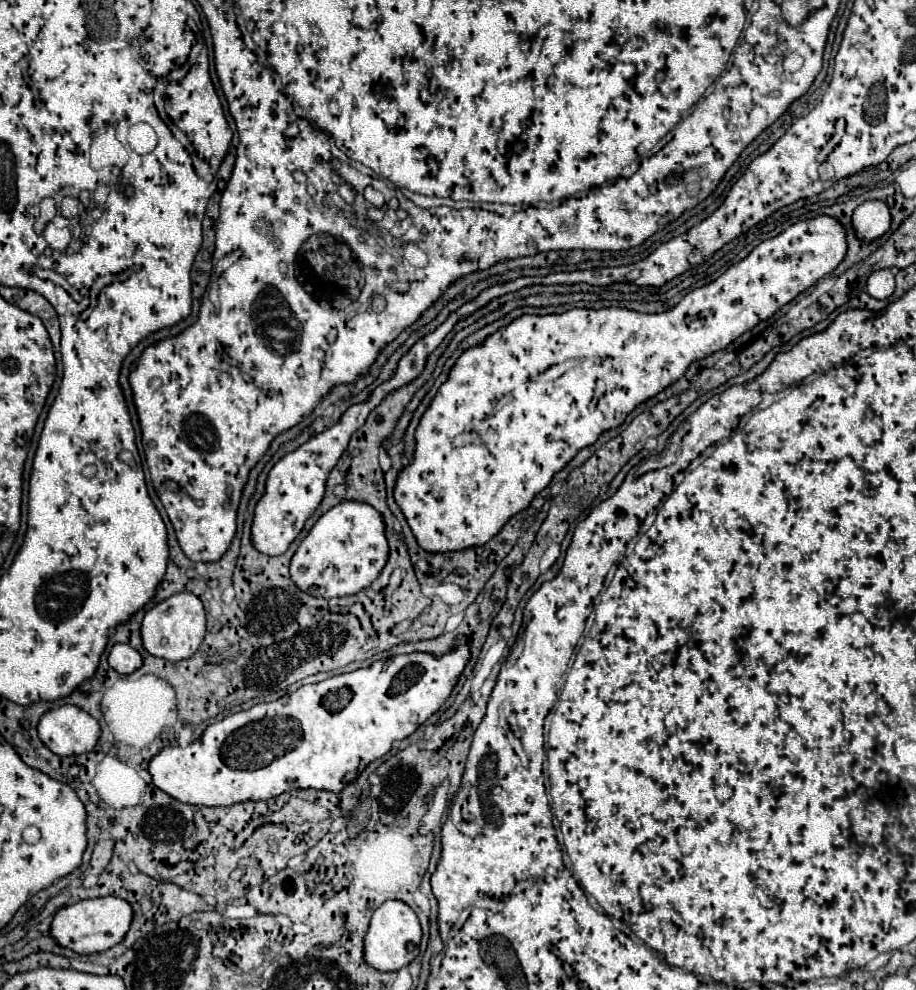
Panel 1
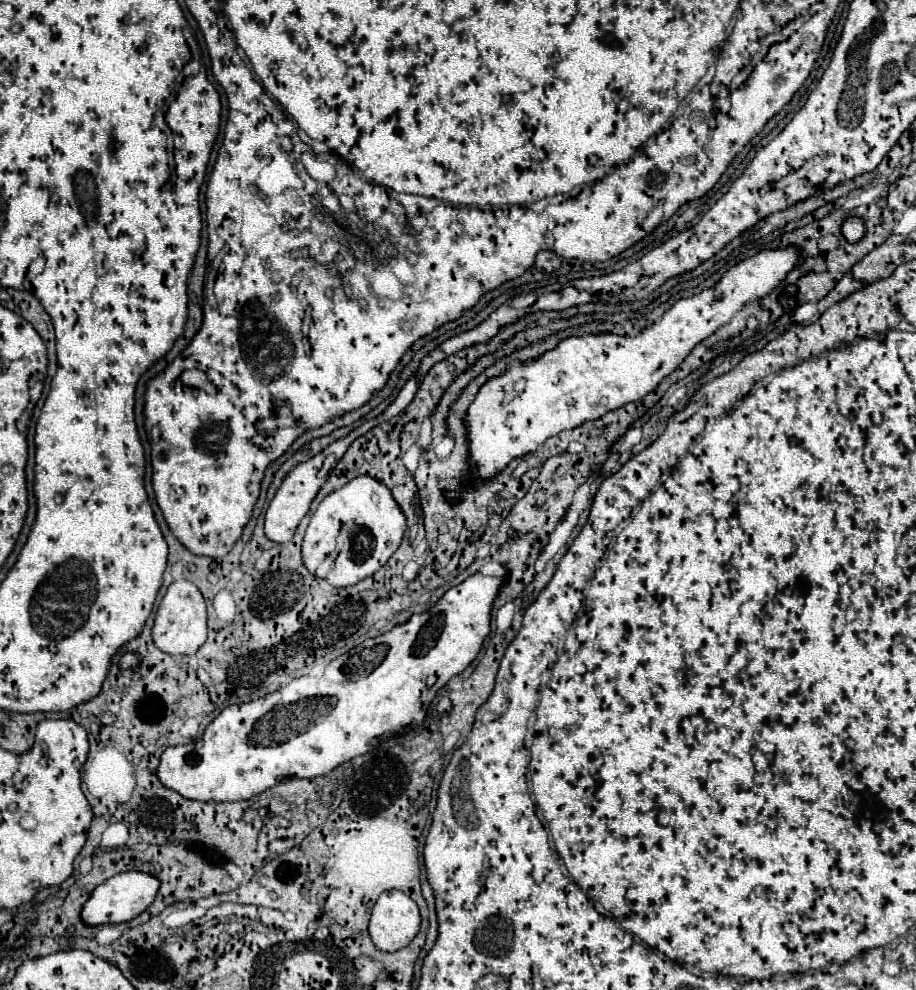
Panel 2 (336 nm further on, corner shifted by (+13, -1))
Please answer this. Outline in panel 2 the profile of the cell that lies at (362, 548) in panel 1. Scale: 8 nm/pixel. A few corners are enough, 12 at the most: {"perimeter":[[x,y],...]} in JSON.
{"perimeter":[[356,477],[314,511],[302,561],[350,587],[390,559],[406,519]]}

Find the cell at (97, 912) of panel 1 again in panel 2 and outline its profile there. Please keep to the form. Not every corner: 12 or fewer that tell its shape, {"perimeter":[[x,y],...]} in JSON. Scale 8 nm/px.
{"perimeter":[[120,873],[92,891],[80,919],[126,923],[154,901],[148,873]]}

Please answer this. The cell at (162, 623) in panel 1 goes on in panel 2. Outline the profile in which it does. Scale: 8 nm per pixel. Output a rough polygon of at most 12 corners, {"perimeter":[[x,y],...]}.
{"perimeter":[[186,579],[160,601],[154,645],[192,655],[206,641],[206,601]]}

